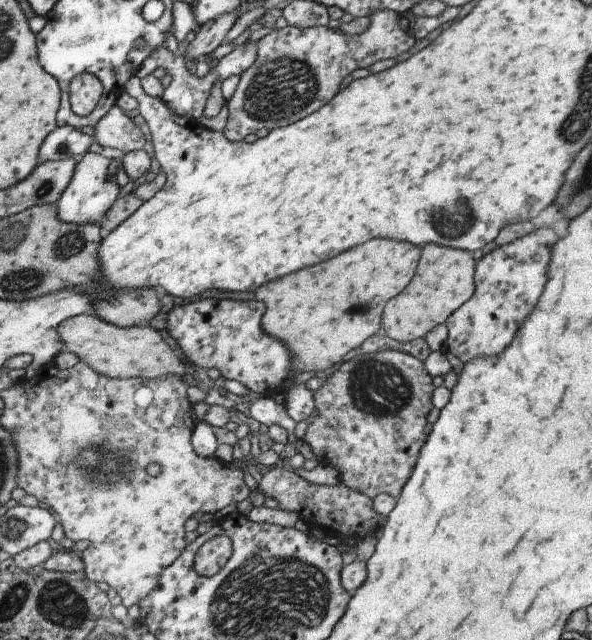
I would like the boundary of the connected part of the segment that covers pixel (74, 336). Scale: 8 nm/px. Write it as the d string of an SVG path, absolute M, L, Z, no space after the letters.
M79 314L67 318L57 328L62 341L61 351L75 354L80 361L97 373L110 378L158 378L164 375L183 376L186 367L161 334L151 327L134 325L119 327L93 314Z

